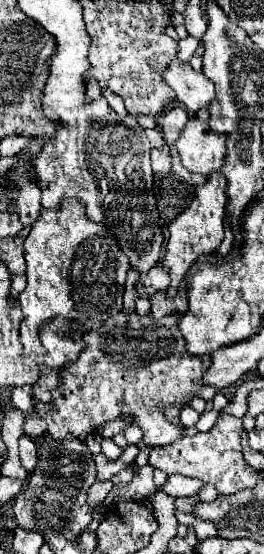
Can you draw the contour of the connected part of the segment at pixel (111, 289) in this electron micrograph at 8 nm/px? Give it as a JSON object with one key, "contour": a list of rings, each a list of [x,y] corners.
{"contour":[[[62,199],[60,209],[42,209],[40,219],[32,225],[26,241],[26,289],[18,295],[22,307],[22,323],[20,323],[20,341],[24,351],[44,355],[44,347],[40,343],[40,329],[56,319],[64,317],[68,321],[80,323],[84,331],[96,329],[112,317],[114,313],[122,311],[122,291],[124,291],[124,277],[128,271],[128,257],[120,251],[114,235],[110,235],[108,227],[94,223],[86,217],[86,207],[76,199]]]}

